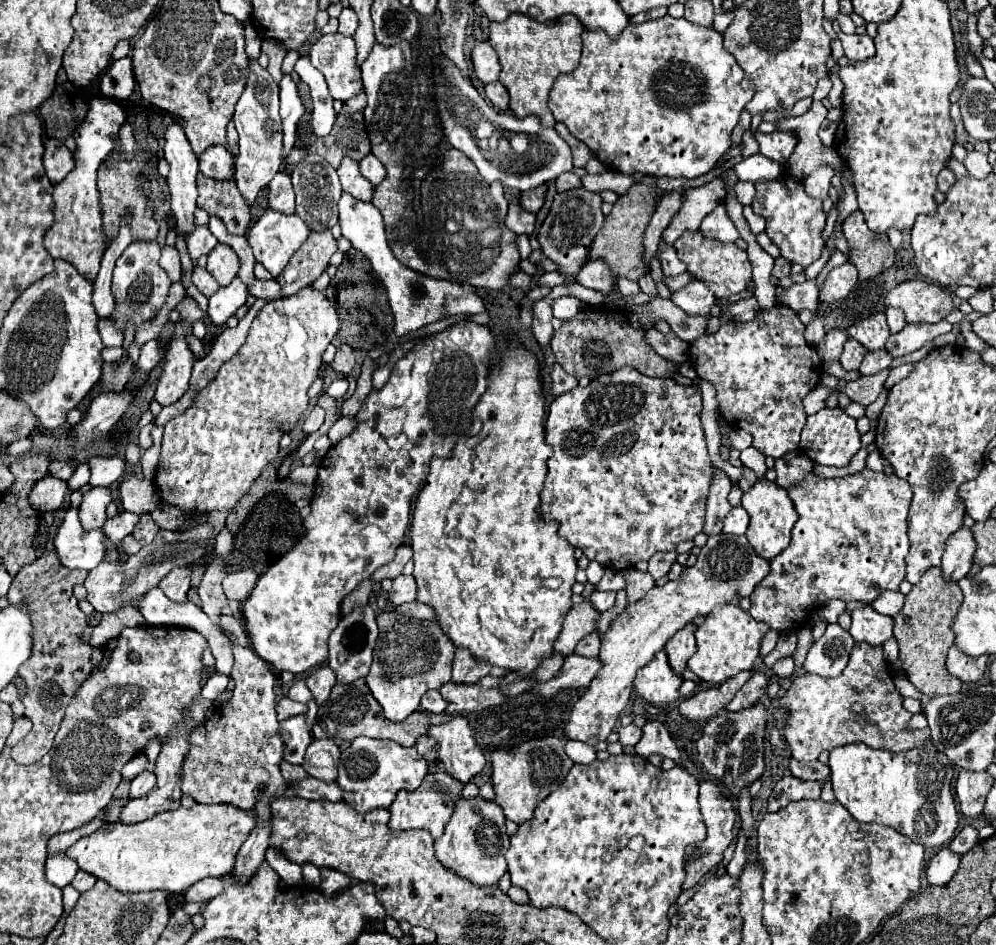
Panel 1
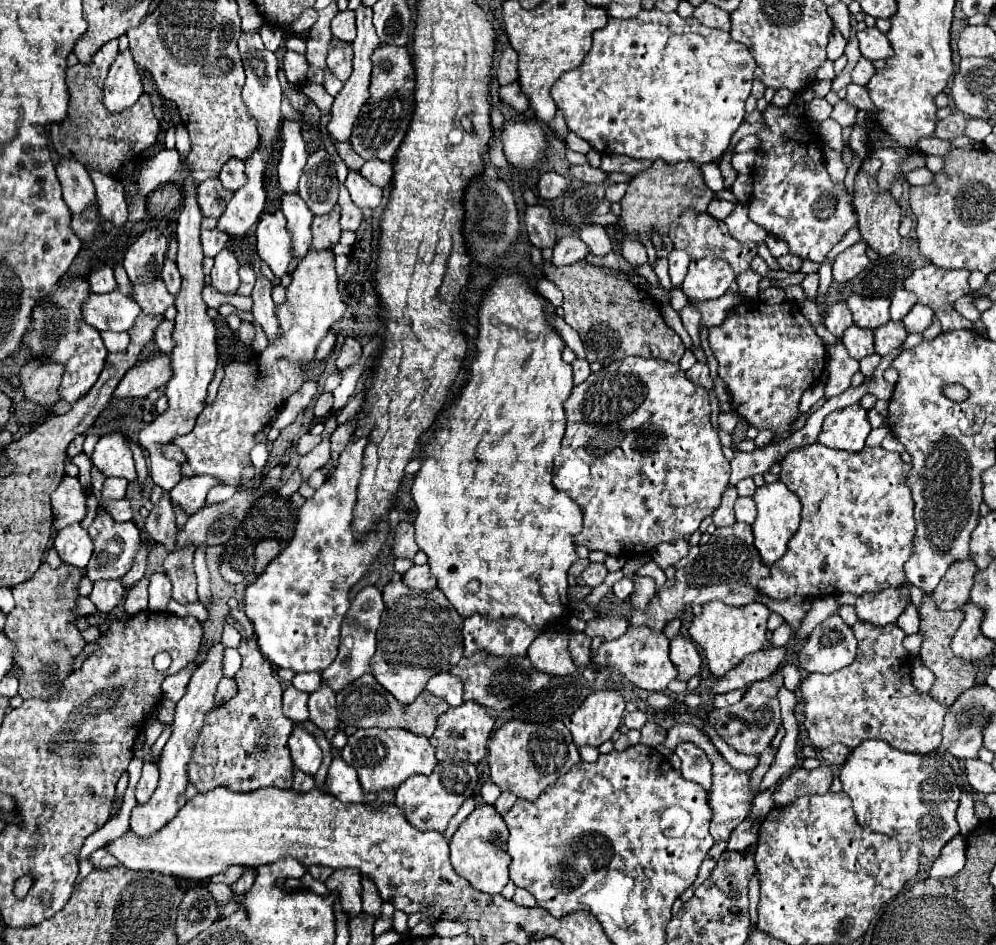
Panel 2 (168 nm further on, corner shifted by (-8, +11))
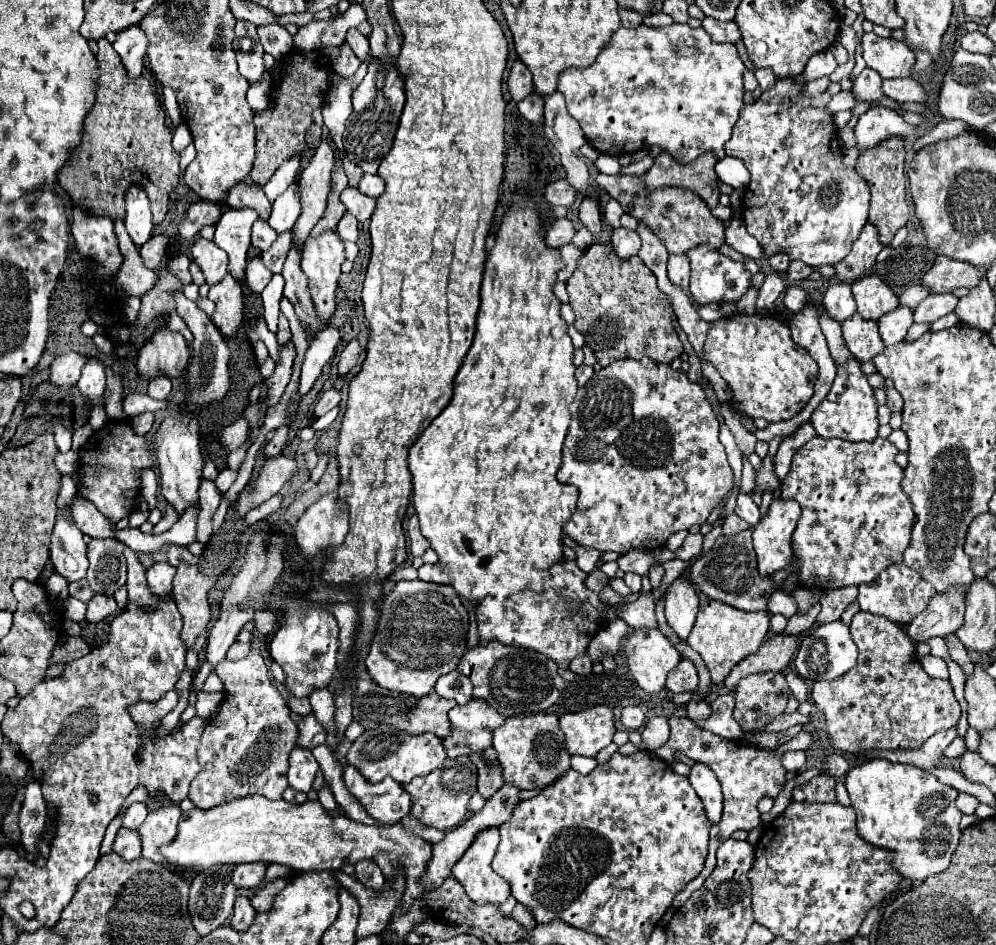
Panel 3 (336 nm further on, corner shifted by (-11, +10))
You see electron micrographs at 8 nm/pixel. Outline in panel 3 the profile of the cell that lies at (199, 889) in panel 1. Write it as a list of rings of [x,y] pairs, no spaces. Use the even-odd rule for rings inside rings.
[[[245,863],[237,865],[233,871],[233,883],[237,883],[239,889],[253,889],[263,883],[267,871],[267,863]]]

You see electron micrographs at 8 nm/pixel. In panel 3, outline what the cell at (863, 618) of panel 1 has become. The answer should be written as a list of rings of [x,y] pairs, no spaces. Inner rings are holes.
[[[895,563],[895,565],[887,567],[885,571],[881,571],[873,583],[859,585],[861,611],[887,617],[901,625],[911,623],[911,619],[915,615],[925,611],[925,607],[929,605],[929,599],[933,595],[937,595],[937,589],[931,583],[927,583],[925,579],[921,579],[921,575],[917,575],[917,571],[913,571],[911,567],[905,567],[905,563]]]

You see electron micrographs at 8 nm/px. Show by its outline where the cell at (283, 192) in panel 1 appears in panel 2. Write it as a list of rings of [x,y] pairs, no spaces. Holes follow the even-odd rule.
[[[282,194],[282,212],[288,220],[292,238],[294,238],[294,256],[304,258],[304,254],[310,248],[312,242],[312,232],[310,232],[310,224],[314,214],[310,214],[306,202],[302,202],[300,194]]]

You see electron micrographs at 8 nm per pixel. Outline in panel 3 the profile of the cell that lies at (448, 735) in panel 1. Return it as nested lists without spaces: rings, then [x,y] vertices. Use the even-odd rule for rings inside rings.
[[[471,699],[465,705],[453,707],[449,711],[449,719],[453,733],[451,737],[443,739],[447,757],[471,755],[491,747],[493,729],[505,723],[505,717],[481,699]]]

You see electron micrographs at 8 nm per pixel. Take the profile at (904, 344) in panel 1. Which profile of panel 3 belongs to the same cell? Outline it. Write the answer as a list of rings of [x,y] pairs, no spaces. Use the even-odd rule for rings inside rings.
[[[941,293],[941,295],[929,295],[921,305],[915,309],[915,321],[917,323],[933,323],[939,317],[951,313],[957,305],[957,297],[953,293]]]

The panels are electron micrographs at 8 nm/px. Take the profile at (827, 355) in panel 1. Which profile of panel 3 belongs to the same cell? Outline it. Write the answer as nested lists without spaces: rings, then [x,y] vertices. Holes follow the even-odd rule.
[[[831,283],[825,291],[823,303],[825,303],[829,315],[833,315],[833,319],[839,323],[843,323],[857,309],[849,283]]]

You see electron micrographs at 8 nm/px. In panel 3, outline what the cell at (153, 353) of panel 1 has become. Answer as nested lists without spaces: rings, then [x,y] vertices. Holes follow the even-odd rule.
[[[171,311],[171,313],[169,313],[169,329],[171,329],[171,331],[181,333],[181,335],[185,337],[185,341],[187,341],[187,343],[191,343],[191,341],[193,341],[193,335],[191,335],[189,327],[187,327],[187,325],[185,325],[185,321],[177,315],[177,311]]]

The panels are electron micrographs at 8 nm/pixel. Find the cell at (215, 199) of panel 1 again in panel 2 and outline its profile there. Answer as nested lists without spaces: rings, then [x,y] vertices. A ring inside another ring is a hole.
[[[206,180],[198,186],[198,204],[204,216],[220,218],[222,210],[226,210],[226,204],[230,202],[234,192],[226,190],[220,180]]]

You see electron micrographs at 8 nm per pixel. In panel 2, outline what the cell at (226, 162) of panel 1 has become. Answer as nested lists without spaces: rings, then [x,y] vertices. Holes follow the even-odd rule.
[[[230,158],[230,162],[226,162],[226,166],[222,168],[222,172],[220,172],[218,178],[224,184],[224,188],[228,188],[232,192],[238,190],[246,182],[244,162],[240,158]]]

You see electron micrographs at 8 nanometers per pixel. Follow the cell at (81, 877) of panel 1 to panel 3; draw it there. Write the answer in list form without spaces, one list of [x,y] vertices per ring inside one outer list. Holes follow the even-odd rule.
[[[119,829],[117,839],[113,843],[113,851],[117,855],[121,855],[123,859],[127,859],[127,861],[139,859],[141,857],[141,837],[139,837],[139,833],[137,831]]]

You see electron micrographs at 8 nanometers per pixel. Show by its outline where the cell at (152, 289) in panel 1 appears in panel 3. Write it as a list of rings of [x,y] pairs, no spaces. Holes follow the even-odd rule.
[[[153,235],[141,249],[141,259],[145,263],[145,267],[149,269],[159,269],[159,265],[163,263],[163,257],[165,257],[165,247],[167,247],[167,237],[165,235]]]

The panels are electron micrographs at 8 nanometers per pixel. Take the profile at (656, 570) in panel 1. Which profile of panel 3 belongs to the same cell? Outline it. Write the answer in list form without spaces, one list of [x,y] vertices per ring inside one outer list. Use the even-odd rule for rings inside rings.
[[[697,533],[697,535],[687,535],[683,545],[677,549],[677,559],[681,561],[689,561],[693,559],[695,555],[701,553],[701,547],[703,547],[703,535]]]

